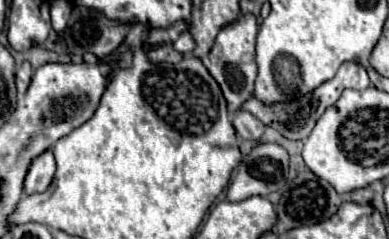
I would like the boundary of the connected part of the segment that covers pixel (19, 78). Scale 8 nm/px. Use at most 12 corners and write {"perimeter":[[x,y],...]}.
{"perimeter":[[22,62],[16,72],[18,94],[26,92],[32,74],[32,66]]}

